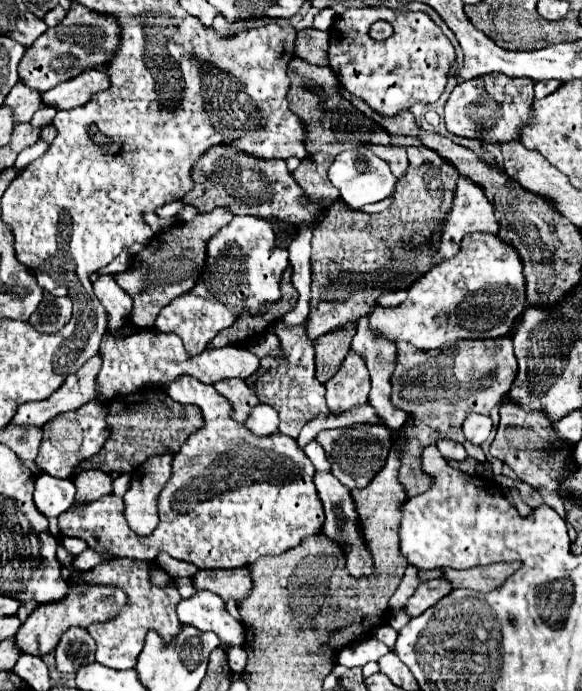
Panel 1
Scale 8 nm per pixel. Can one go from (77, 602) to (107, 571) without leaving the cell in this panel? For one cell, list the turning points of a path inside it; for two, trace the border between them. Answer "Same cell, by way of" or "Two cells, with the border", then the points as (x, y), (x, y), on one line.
Two cells, with the border (84, 588), (86, 586), (103, 586), (119, 588), (120, 590), (124, 591), (124, 594)

